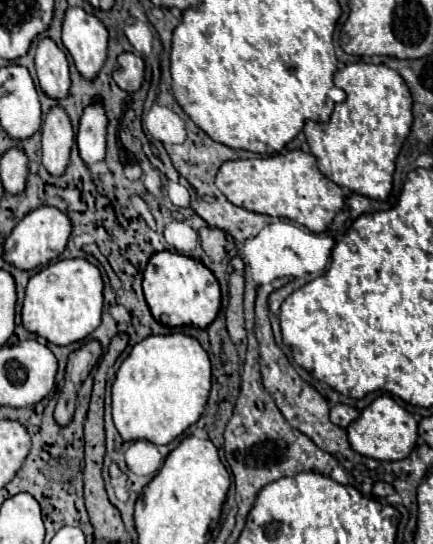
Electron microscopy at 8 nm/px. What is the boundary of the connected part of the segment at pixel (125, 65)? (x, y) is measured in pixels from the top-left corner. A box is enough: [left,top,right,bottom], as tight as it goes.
[112,52,144,92]

